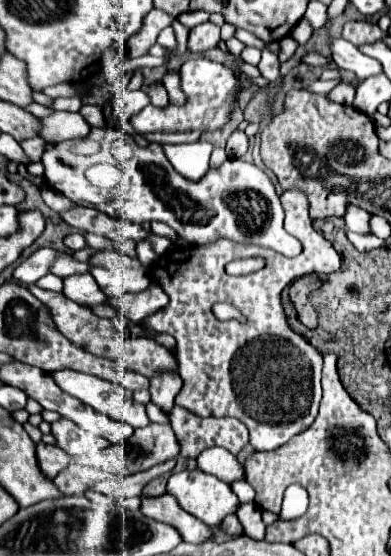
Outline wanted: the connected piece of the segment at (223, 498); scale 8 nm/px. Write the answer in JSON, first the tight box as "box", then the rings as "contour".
{"box":[167,469,239,527],"contour":[[[199,469],[181,471],[181,473],[171,475],[171,479],[167,483],[167,491],[179,501],[183,511],[195,515],[199,521],[203,521],[209,527],[221,527],[223,517],[233,515],[239,509],[239,499],[231,491],[231,485],[217,479],[217,477],[213,477],[213,475],[207,475],[207,473],[199,471]]]}

